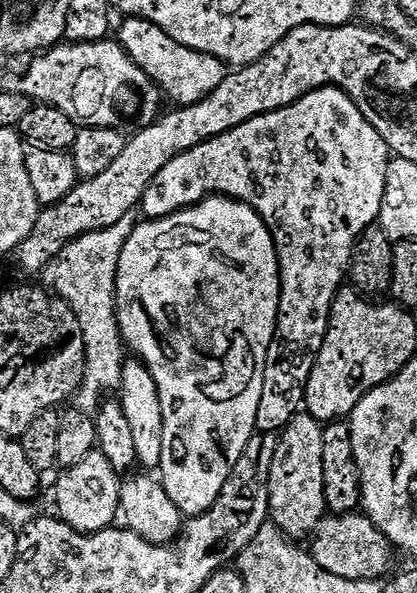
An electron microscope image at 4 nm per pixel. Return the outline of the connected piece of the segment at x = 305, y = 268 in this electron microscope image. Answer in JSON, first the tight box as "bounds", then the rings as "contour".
{"bounds":[139,85,390,433],"contour":[[[330,85],[321,87],[318,91],[307,93],[302,99],[296,99],[291,105],[287,105],[283,109],[256,115],[251,121],[247,121],[219,137],[195,145],[195,149],[187,149],[187,153],[179,153],[179,157],[167,161],[167,165],[163,165],[163,169],[159,169],[159,173],[155,173],[155,181],[151,181],[151,185],[145,190],[145,195],[141,199],[139,207],[142,212],[146,211],[146,216],[149,219],[162,219],[168,215],[174,215],[176,211],[182,211],[184,207],[191,207],[195,201],[207,199],[210,195],[220,195],[229,191],[237,191],[237,197],[238,195],[249,195],[249,206],[256,209],[262,221],[265,222],[266,219],[269,219],[266,224],[269,226],[269,232],[272,234],[277,231],[277,238],[275,239],[281,239],[281,252],[277,254],[277,260],[279,265],[285,263],[285,268],[281,270],[281,290],[285,292],[285,303],[279,301],[279,309],[277,310],[277,328],[281,331],[281,335],[276,332],[273,335],[265,362],[263,397],[259,401],[259,413],[257,414],[258,432],[280,433],[302,410],[307,381],[311,377],[311,369],[315,365],[317,354],[323,345],[325,334],[329,328],[329,314],[331,313],[333,298],[337,296],[339,288],[346,282],[347,272],[350,270],[350,260],[353,258],[354,247],[358,239],[369,226],[380,220],[390,158],[389,147],[383,141],[381,134],[377,132],[377,128],[373,126],[372,121],[357,108],[356,99],[348,91]]]}

